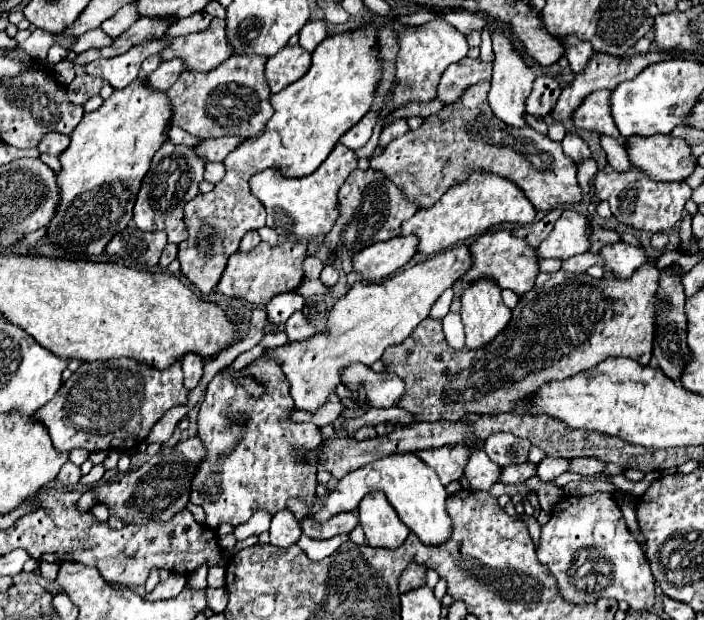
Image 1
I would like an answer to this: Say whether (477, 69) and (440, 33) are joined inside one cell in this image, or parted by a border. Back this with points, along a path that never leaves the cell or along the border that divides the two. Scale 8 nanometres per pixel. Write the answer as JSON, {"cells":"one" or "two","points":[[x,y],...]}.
{"cells":"two","points":[[435,99],[436,89],[441,81],[443,72],[451,64],[460,62],[463,58],[467,57]]}

